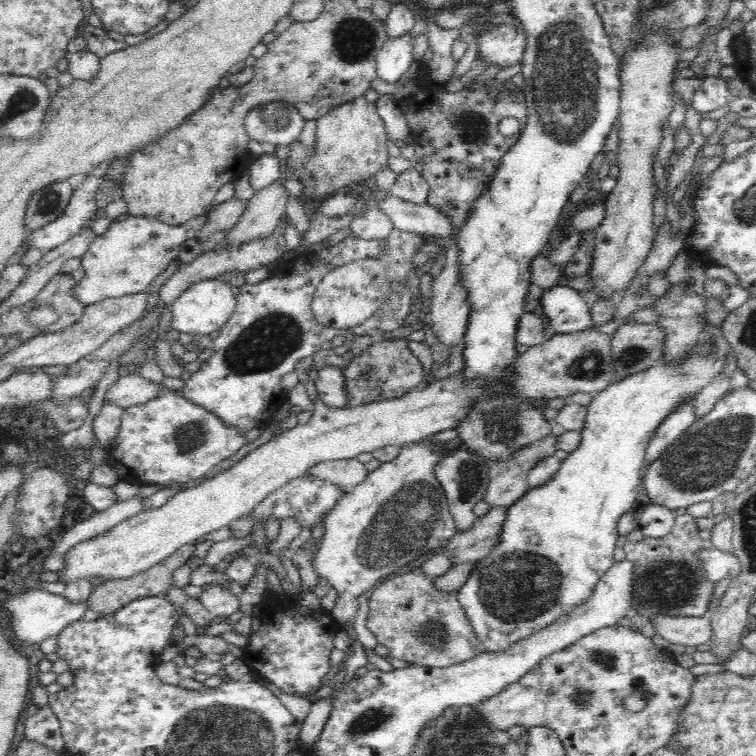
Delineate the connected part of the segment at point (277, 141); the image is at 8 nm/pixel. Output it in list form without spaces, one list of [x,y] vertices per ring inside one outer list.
[[[286,101],[267,102],[249,110],[245,131],[252,140],[275,146],[291,146],[300,141],[306,120]]]

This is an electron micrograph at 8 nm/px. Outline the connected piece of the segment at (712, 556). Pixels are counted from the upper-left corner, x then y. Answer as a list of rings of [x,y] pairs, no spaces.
[[[716,548],[702,550],[696,557],[702,561],[708,579],[716,583],[728,575],[734,580],[741,571],[739,558],[735,554],[728,554]]]

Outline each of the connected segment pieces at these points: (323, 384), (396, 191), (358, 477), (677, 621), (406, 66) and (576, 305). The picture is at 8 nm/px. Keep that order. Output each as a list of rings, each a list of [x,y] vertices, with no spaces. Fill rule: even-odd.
[[[326,365],[317,371],[315,387],[319,398],[327,407],[342,409],[348,404],[348,394],[345,393],[345,378],[343,371],[338,367]]]
[[[414,168],[398,175],[387,192],[401,200],[424,205],[429,196],[429,185],[423,175]]]
[[[356,458],[334,459],[317,462],[308,469],[308,473],[350,490],[368,476],[364,465]]]
[[[709,615],[704,617],[660,616],[652,623],[656,634],[671,644],[682,646],[707,645],[713,640]]]
[[[409,32],[400,38],[390,38],[380,49],[376,57],[377,77],[388,84],[396,84],[400,78],[408,75],[414,65],[412,59],[414,39],[410,39]]]
[[[556,284],[545,289],[539,303],[554,333],[570,334],[593,327],[591,308],[571,286]]]

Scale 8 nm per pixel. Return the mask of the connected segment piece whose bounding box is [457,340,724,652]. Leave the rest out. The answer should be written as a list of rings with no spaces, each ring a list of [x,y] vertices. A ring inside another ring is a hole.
[[[708,340],[706,344],[702,344],[700,348],[692,348],[688,352],[684,352],[684,356],[680,356],[678,360],[672,362],[660,361],[656,366],[650,366],[648,370],[632,374],[623,378],[621,381],[610,383],[604,390],[597,392],[596,397],[590,402],[587,408],[586,422],[581,430],[581,439],[576,450],[570,451],[566,459],[561,460],[557,471],[551,476],[547,483],[540,486],[529,487],[527,491],[515,502],[507,507],[507,515],[502,523],[502,530],[499,532],[498,544],[480,560],[475,561],[474,568],[469,574],[468,580],[457,590],[458,600],[466,613],[466,617],[470,618],[470,623],[483,643],[488,652],[500,652],[500,650],[508,650],[510,646],[514,646],[516,642],[532,636],[532,634],[540,632],[542,629],[550,627],[557,622],[560,617],[569,614],[574,608],[586,603],[586,599],[590,598],[594,593],[594,589],[598,581],[607,570],[612,568],[614,563],[614,548],[618,542],[619,530],[617,524],[619,518],[624,514],[636,512],[640,503],[644,500],[639,497],[638,489],[641,487],[642,468],[646,459],[646,451],[649,446],[650,438],[653,437],[654,431],[658,425],[669,415],[674,409],[678,408],[684,402],[694,403],[699,390],[704,388],[718,373],[724,368],[724,353],[718,357],[716,348],[712,340]]]

